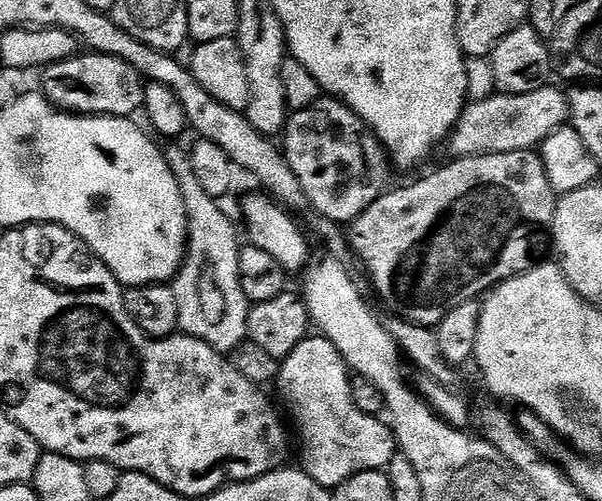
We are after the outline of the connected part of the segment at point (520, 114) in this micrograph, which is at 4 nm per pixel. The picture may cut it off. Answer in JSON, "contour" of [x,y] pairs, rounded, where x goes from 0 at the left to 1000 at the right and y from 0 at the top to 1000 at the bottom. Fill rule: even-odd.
{"contour":[[[919,168],[870,190],[822,184],[802,202],[781,202],[759,253],[744,275],[748,313],[789,313],[799,305],[892,299],[910,269],[935,255],[947,238],[947,196]]]}

